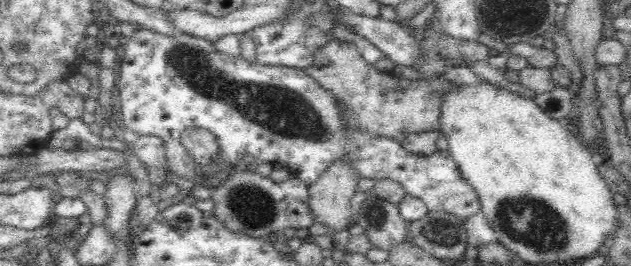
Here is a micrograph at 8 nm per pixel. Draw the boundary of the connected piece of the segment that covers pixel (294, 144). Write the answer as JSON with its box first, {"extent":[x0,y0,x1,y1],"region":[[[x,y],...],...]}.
{"extent":[116,27,495,247],"region":[[[136,27],[124,48],[116,81],[120,91],[118,108],[123,125],[139,136],[161,136],[166,143],[166,164],[171,172],[187,179],[193,163],[182,147],[181,134],[190,127],[205,128],[216,133],[222,155],[232,165],[242,159],[285,165],[291,170],[291,175],[311,186],[323,171],[329,170],[336,162],[343,162],[353,168],[359,180],[394,179],[405,188],[407,195],[423,201],[428,210],[446,211],[458,217],[467,230],[468,243],[473,247],[495,241],[493,228],[482,214],[477,194],[461,177],[448,150],[417,155],[407,151],[393,137],[371,134],[361,123],[349,126],[349,120],[346,119],[348,107],[305,71],[283,65],[264,66],[247,62],[243,56],[227,61],[215,51],[214,44],[177,31],[175,37],[167,37]]]}

